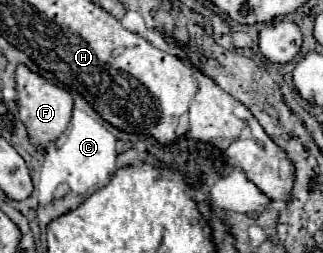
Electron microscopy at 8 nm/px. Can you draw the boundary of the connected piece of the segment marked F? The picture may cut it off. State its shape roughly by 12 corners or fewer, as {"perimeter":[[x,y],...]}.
{"perimeter":[[16,68],[20,120],[38,148],[72,118],[68,90]]}

